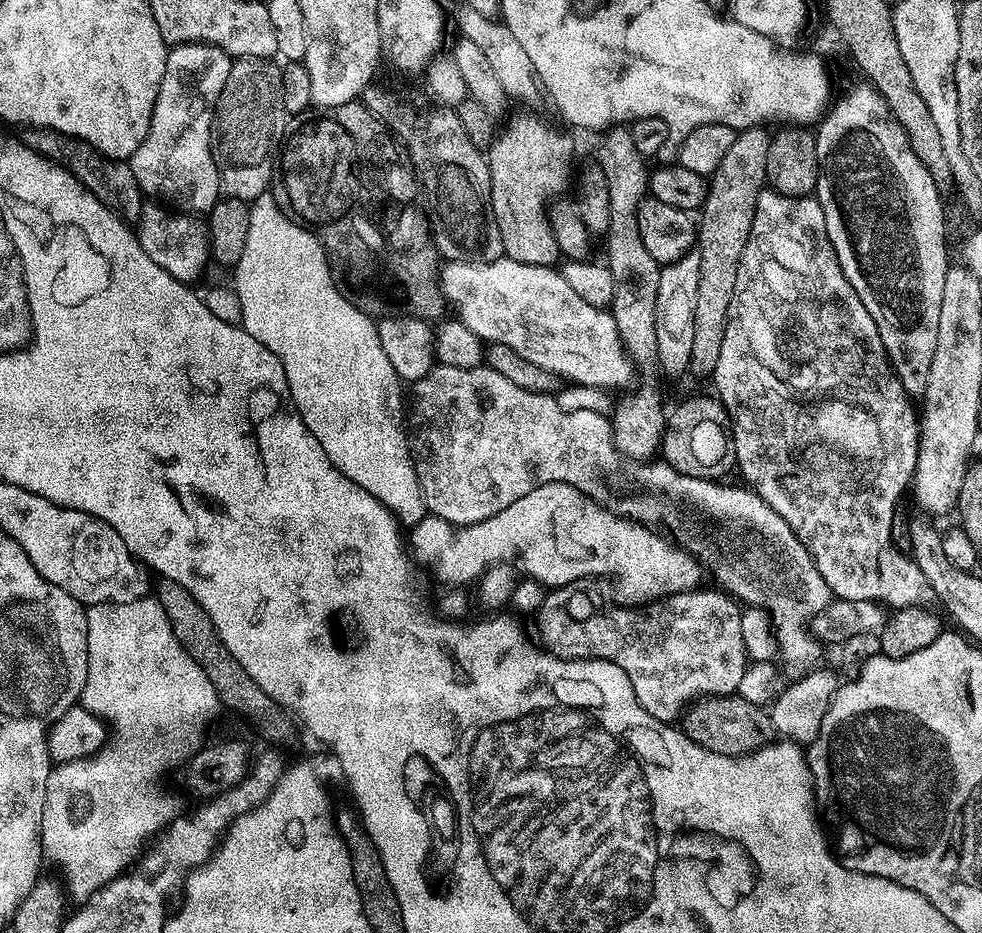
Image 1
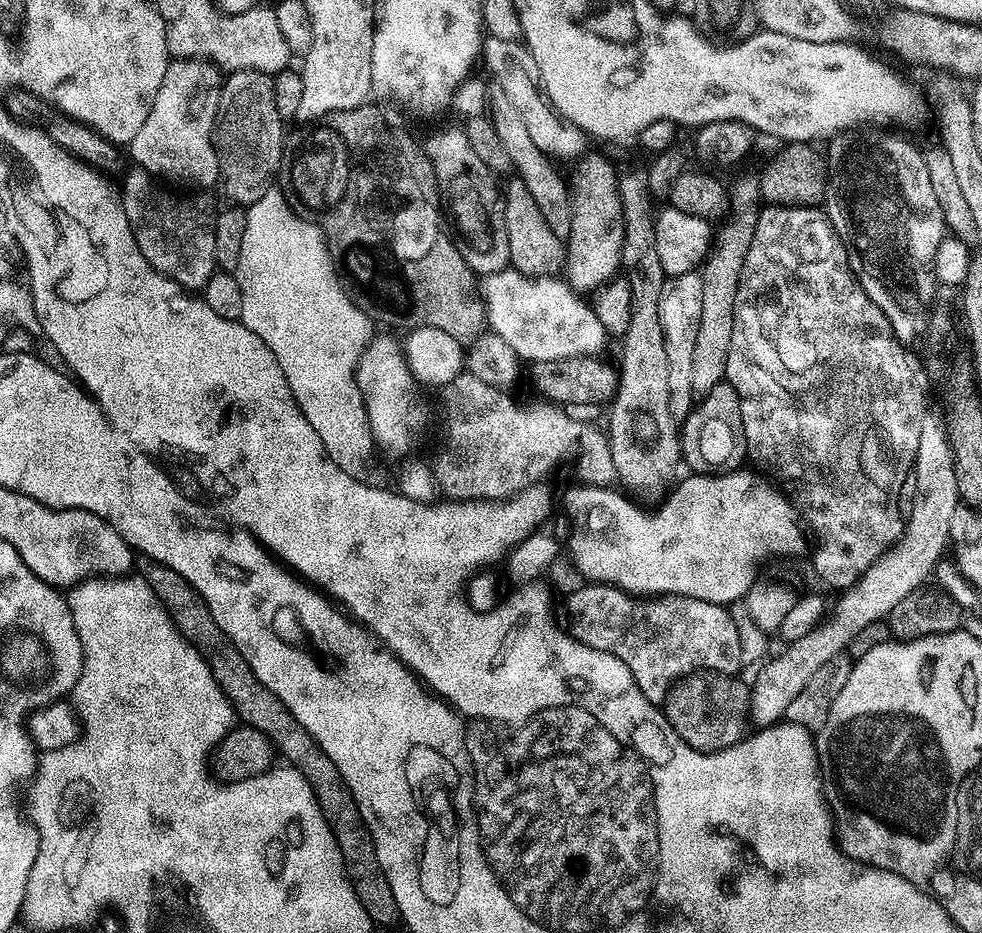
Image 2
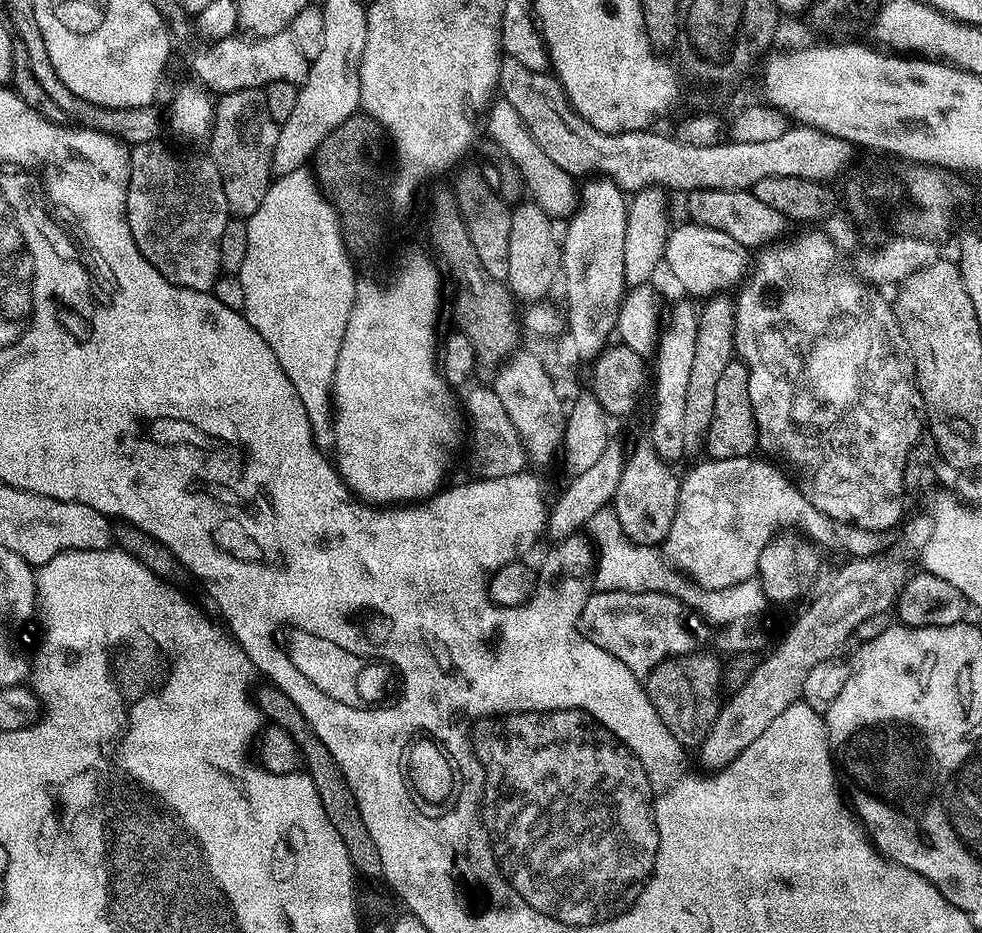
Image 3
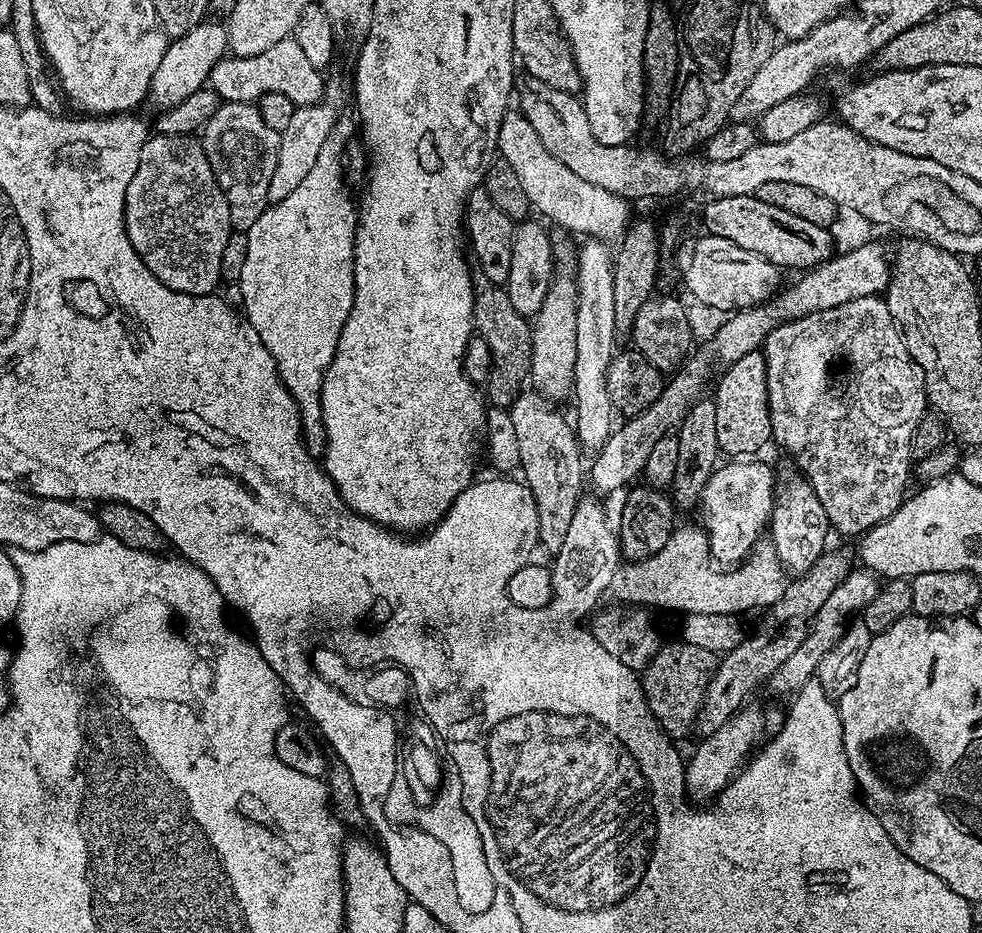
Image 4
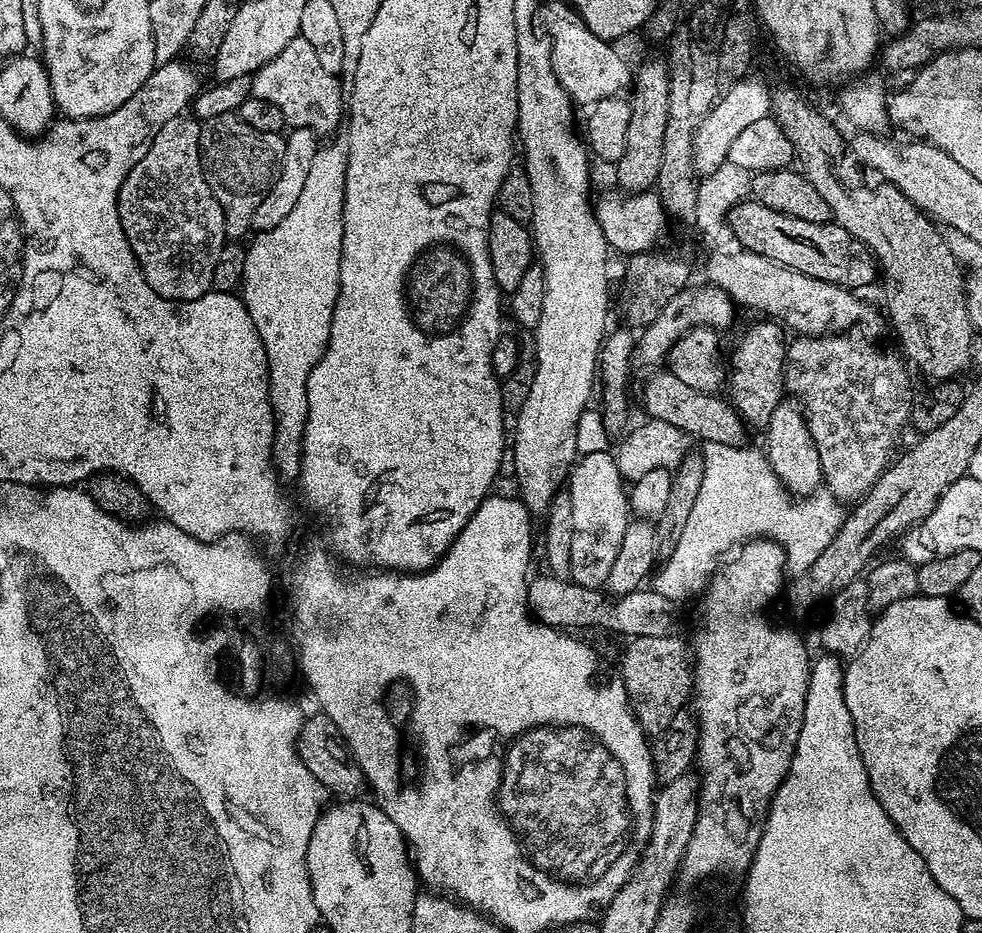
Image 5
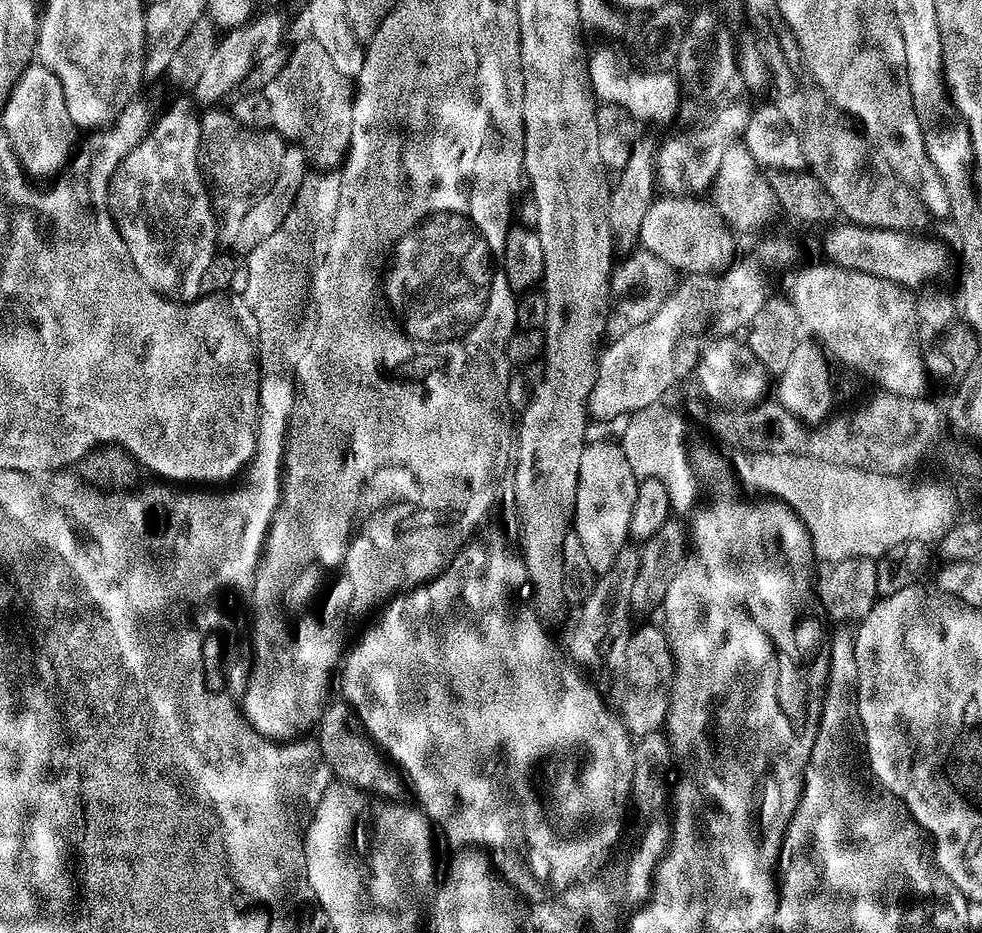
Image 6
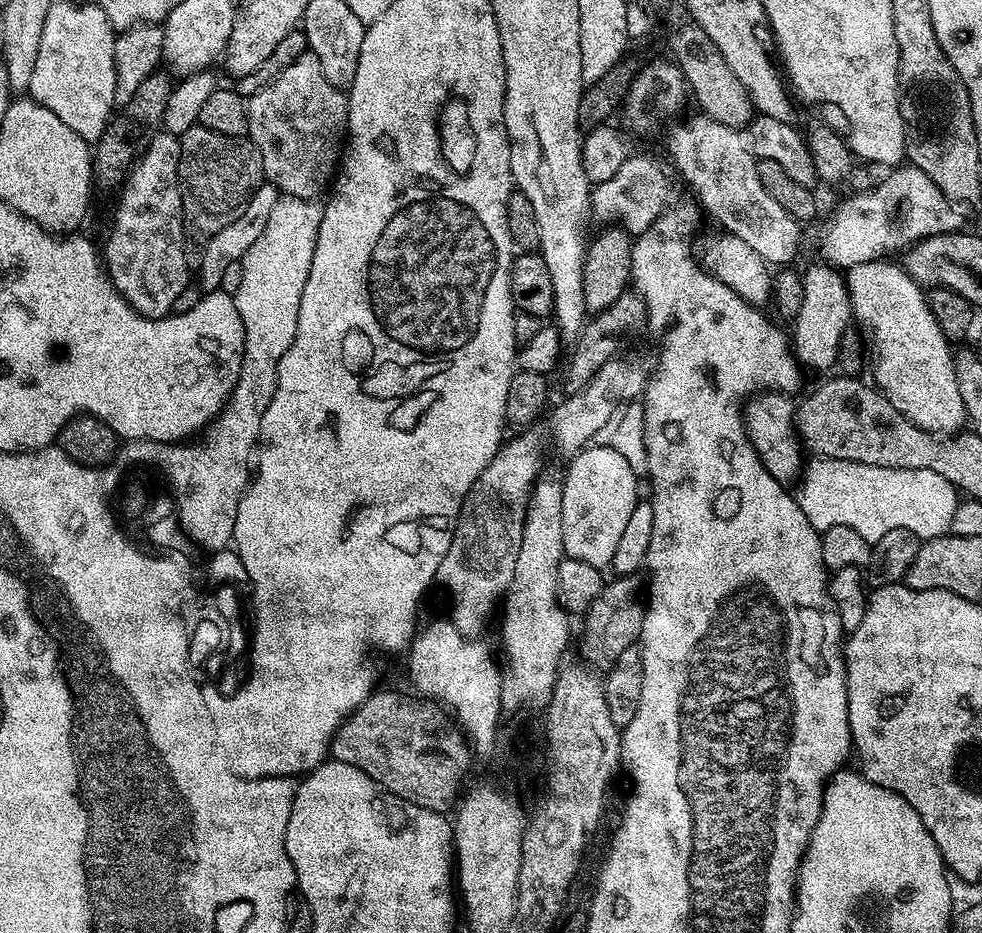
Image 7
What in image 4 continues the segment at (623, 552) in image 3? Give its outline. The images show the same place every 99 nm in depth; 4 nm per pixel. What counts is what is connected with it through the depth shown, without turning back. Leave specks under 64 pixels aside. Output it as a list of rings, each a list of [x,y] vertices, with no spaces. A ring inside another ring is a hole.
[[[677,527],[658,553],[648,559],[621,563],[608,587],[609,597],[628,606],[658,606],[683,615],[739,615],[754,608],[766,610],[778,602],[784,587],[784,579],[780,575],[770,574],[766,566],[752,566],[748,570],[748,580],[728,580],[726,575],[712,570],[707,535],[699,527],[696,528]]]

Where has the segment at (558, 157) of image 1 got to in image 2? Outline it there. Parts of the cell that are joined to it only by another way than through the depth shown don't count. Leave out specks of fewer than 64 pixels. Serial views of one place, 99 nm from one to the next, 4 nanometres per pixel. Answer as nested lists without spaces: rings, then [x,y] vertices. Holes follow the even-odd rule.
[[[512,178],[507,181],[508,192],[503,193],[504,217],[506,218],[506,238],[510,242],[509,265],[523,276],[535,278],[537,276],[561,275],[566,264],[566,244],[550,230],[550,225],[542,218],[534,197],[530,195],[527,183],[523,179]]]

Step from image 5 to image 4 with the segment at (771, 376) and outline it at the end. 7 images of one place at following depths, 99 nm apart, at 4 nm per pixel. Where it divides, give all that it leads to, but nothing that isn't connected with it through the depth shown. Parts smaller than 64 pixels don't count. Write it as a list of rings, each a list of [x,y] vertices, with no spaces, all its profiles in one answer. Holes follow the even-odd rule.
[[[763,351],[743,355],[723,369],[724,377],[716,384],[716,413],[714,426],[718,426],[718,446],[728,458],[752,458],[759,448],[772,440],[772,427],[768,417],[768,387],[766,362]]]

